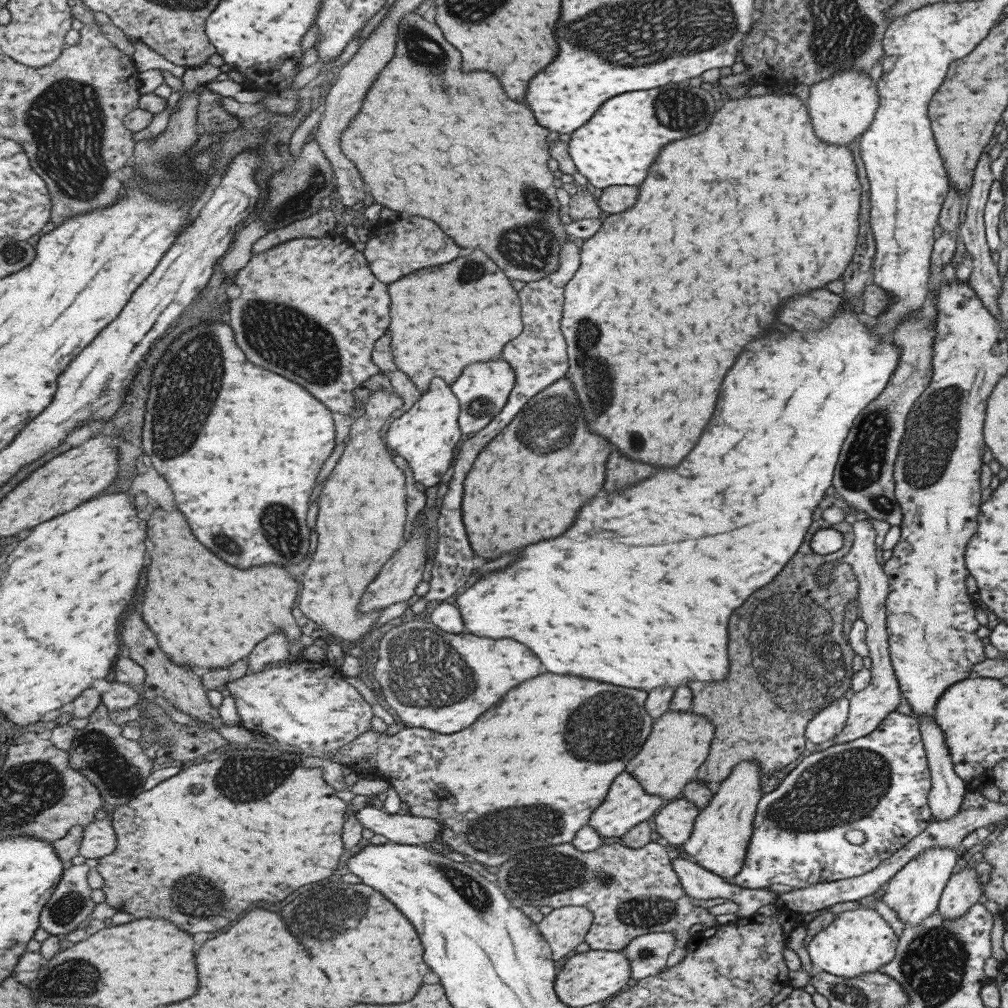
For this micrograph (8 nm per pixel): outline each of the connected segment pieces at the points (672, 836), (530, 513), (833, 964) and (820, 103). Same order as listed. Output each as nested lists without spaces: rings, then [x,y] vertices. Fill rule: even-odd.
[[[685,798],[673,799],[652,816],[651,821],[661,838],[674,846],[683,844],[690,835],[698,808]]]
[[[567,377],[558,378],[531,397],[509,424],[477,453],[477,460],[464,480],[463,518],[477,556],[491,558],[567,530],[573,524],[577,508],[601,490],[603,464],[609,452],[609,442],[587,430],[583,410]]]
[[[855,908],[837,913],[823,930],[812,935],[805,950],[816,971],[842,977],[860,977],[860,974],[877,971],[895,956],[898,938],[887,922],[874,909]]]
[[[841,70],[812,85],[809,87],[806,109],[811,128],[817,138],[829,144],[848,145],[851,140],[869,128],[878,107],[878,95],[876,83],[869,79],[867,73],[857,72],[857,70]]]

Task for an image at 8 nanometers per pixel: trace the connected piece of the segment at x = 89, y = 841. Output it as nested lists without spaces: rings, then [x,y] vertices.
[[[96,820],[85,827],[80,855],[85,859],[108,857],[115,852],[117,845],[117,833],[112,821]]]

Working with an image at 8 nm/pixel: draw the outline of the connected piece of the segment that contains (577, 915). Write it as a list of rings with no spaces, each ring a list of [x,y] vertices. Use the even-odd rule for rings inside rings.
[[[560,906],[542,917],[537,923],[541,936],[549,945],[551,960],[567,956],[571,950],[584,941],[593,915],[582,906]]]

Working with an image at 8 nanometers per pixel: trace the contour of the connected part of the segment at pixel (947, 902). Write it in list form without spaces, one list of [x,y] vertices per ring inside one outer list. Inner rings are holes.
[[[965,865],[947,879],[936,906],[942,917],[956,919],[982,901],[982,885],[977,877],[974,867]]]

